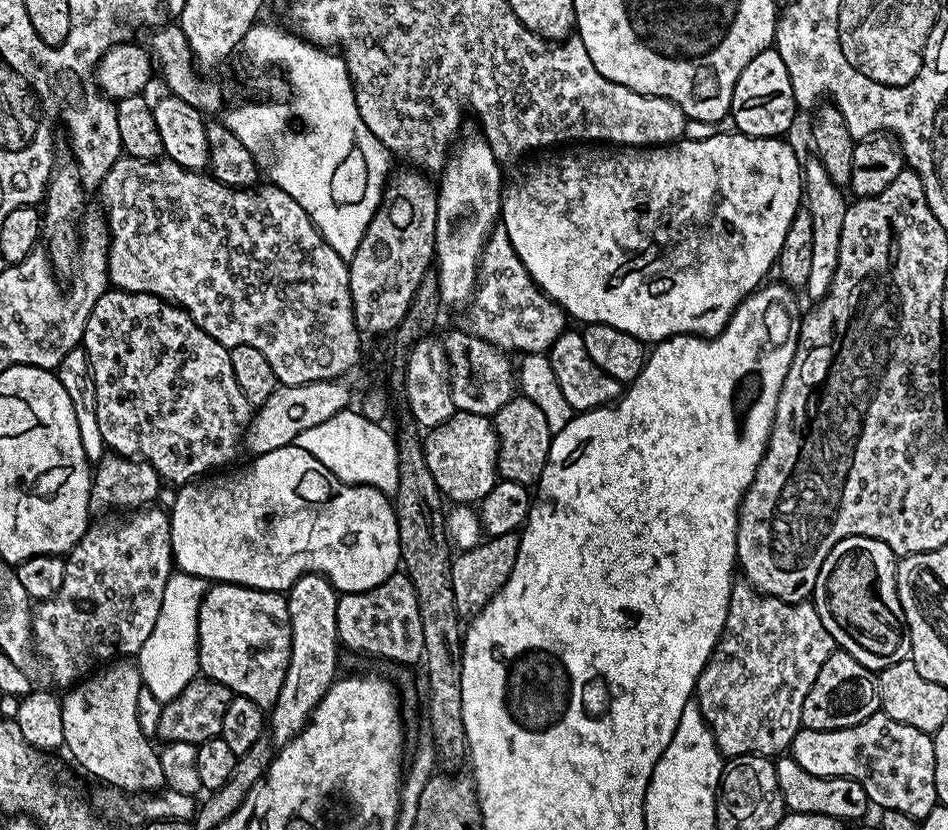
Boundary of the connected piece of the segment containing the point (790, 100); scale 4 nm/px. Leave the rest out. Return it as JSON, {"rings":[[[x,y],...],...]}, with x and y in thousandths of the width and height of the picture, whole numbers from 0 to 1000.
{"rings":[[[818,57],[804,60],[799,67],[791,70],[787,84],[778,89],[770,139],[776,148],[776,158],[784,164],[823,166],[828,163],[826,159],[834,157],[842,139],[838,104],[833,104],[829,75],[825,75],[825,65],[821,65]]]}

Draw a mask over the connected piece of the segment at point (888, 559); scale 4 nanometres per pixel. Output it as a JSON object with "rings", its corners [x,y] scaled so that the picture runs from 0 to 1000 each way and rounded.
{"rings":[[[888,648],[888,653],[884,653],[880,663],[876,663],[876,667],[871,667],[871,677],[867,677],[867,687],[863,687],[863,701],[854,719],[855,727],[863,735],[863,745],[867,745],[867,754],[871,754],[871,759],[878,765],[879,777],[885,784],[905,793],[909,802],[925,812],[935,802],[943,802],[943,798],[951,798],[962,789],[956,740],[951,735],[951,725],[947,725],[946,678],[945,666],[926,648]]]}

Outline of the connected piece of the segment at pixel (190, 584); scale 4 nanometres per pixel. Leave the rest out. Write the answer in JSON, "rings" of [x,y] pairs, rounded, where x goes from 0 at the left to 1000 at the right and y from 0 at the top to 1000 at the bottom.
{"rings":[[[189,687],[182,688],[181,695],[175,701],[171,716],[171,735],[167,735],[167,749],[162,749],[162,759],[158,759],[158,769],[154,769],[146,788],[151,828],[157,829],[169,845],[188,841],[188,836],[196,831],[198,823],[208,818],[211,810],[211,794],[207,782],[209,740],[216,712],[217,700]]]}

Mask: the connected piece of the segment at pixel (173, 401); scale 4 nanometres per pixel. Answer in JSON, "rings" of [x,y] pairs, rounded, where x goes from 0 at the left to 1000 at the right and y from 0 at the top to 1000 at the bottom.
{"rings":[[[109,352],[86,396],[86,418],[95,431],[103,475],[103,518],[108,518],[111,536],[121,548],[155,554],[174,584],[189,586],[239,565],[253,540],[255,545],[255,522],[268,492],[247,460],[243,423],[185,366],[153,352]]]}

